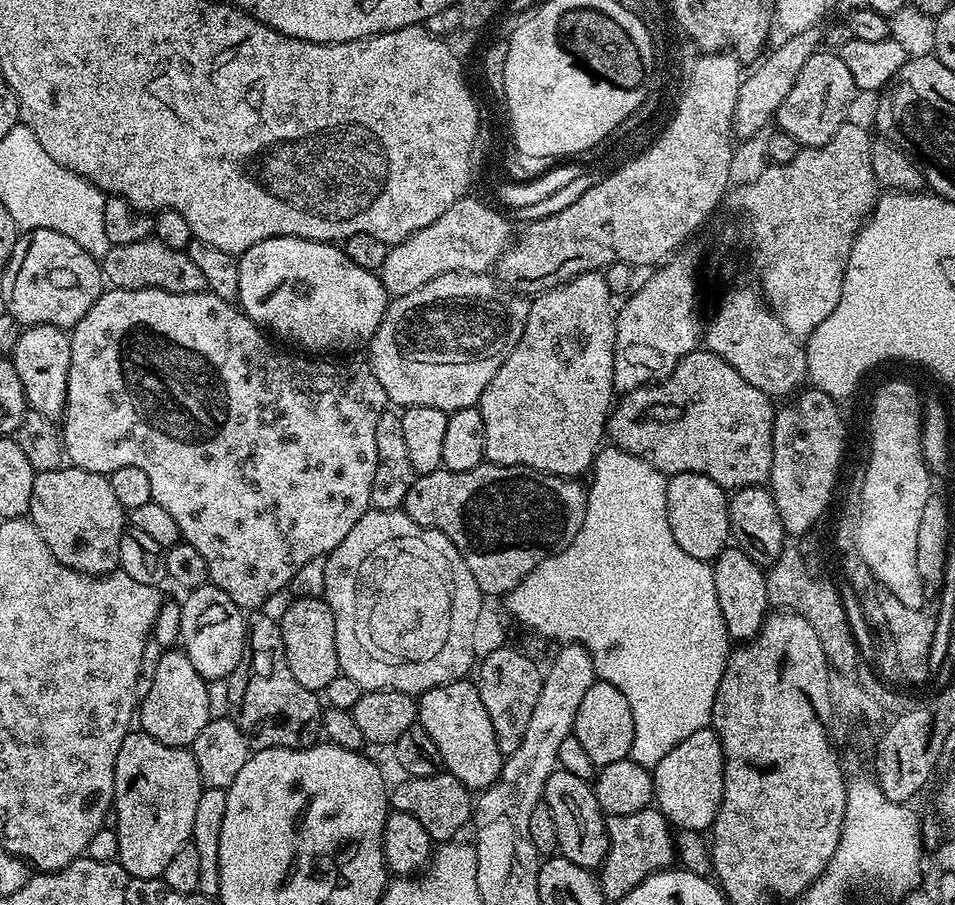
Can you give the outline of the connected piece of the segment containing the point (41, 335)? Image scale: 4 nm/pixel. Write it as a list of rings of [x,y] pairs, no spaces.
[[[33,324],[21,331],[13,346],[10,359],[24,387],[24,397],[33,412],[53,418],[63,417],[66,406],[66,386],[70,374],[71,335],[65,329],[49,324]]]

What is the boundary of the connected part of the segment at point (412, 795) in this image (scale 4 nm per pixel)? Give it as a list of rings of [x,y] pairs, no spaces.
[[[443,770],[433,776],[418,778],[409,776],[401,779],[401,784],[392,784],[390,788],[390,804],[402,814],[411,814],[425,828],[426,834],[434,842],[452,842],[474,816],[474,796],[458,778]]]

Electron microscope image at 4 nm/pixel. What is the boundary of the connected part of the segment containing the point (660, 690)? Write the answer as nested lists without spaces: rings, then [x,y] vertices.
[[[615,446],[601,447],[597,452],[595,461],[590,469],[590,477],[592,476],[592,484],[587,485],[588,505],[586,506],[586,518],[582,522],[582,526],[578,530],[578,534],[574,538],[574,542],[570,542],[570,546],[566,546],[566,550],[562,550],[556,556],[546,558],[542,562],[538,562],[538,566],[534,566],[534,570],[530,570],[530,574],[526,574],[523,580],[518,582],[518,586],[513,592],[508,593],[506,603],[508,603],[508,612],[514,619],[518,620],[524,627],[529,628],[532,632],[537,632],[540,636],[545,636],[548,640],[560,640],[561,645],[581,644],[590,654],[590,658],[594,662],[594,670],[599,679],[605,680],[610,686],[614,686],[618,690],[622,690],[622,695],[626,698],[626,702],[630,702],[630,714],[634,714],[634,742],[630,753],[631,760],[638,765],[649,770],[656,768],[658,762],[662,762],[662,758],[666,758],[666,754],[670,754],[670,750],[674,750],[674,746],[678,746],[678,742],[682,742],[685,738],[690,738],[690,734],[694,734],[698,730],[709,727],[712,722],[712,711],[714,710],[714,698],[718,694],[718,682],[722,682],[722,674],[724,667],[728,661],[730,651],[730,637],[726,630],[726,622],[722,618],[722,609],[718,604],[717,591],[714,588],[714,574],[712,573],[712,564],[706,560],[699,560],[690,554],[686,554],[686,550],[682,550],[682,546],[678,546],[678,542],[674,542],[674,534],[670,530],[670,518],[668,517],[668,503],[666,502],[666,490],[668,482],[664,473],[659,472],[654,466],[650,466],[650,462],[646,462],[642,458],[638,458],[634,454],[630,454],[626,450]]]

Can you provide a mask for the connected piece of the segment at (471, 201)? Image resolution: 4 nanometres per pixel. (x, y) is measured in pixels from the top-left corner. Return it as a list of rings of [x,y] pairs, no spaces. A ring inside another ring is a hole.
[[[465,194],[442,214],[442,218],[410,234],[410,238],[391,245],[378,273],[389,297],[410,294],[447,272],[487,273],[488,267],[499,261],[514,239],[511,222],[499,207],[493,207],[475,200],[472,194]]]

